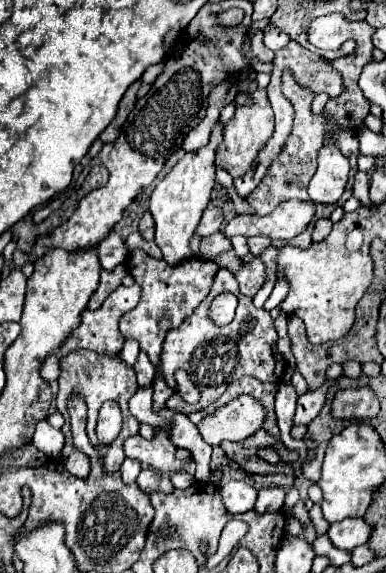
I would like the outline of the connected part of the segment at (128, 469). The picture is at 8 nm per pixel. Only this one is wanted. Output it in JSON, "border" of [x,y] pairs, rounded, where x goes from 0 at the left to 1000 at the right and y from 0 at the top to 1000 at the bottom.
{"border":[[[324,799],[319,813],[313,813],[319,841],[324,841],[324,845],[345,845],[345,841],[355,838],[360,824],[365,824],[365,806],[350,806],[350,803],[339,803],[339,799]]]}

